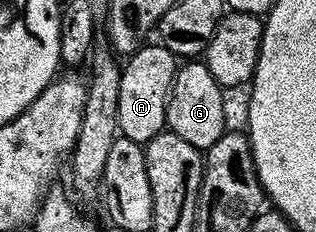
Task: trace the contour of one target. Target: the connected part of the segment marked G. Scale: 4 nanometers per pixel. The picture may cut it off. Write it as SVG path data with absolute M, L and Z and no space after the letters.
M196 58L181 63L176 69L176 77L168 95L167 131L178 134L178 138L201 150L214 146L214 142L218 142L218 138L222 138L226 131L224 95L225 89L214 78L214 74L210 74L207 64Z

